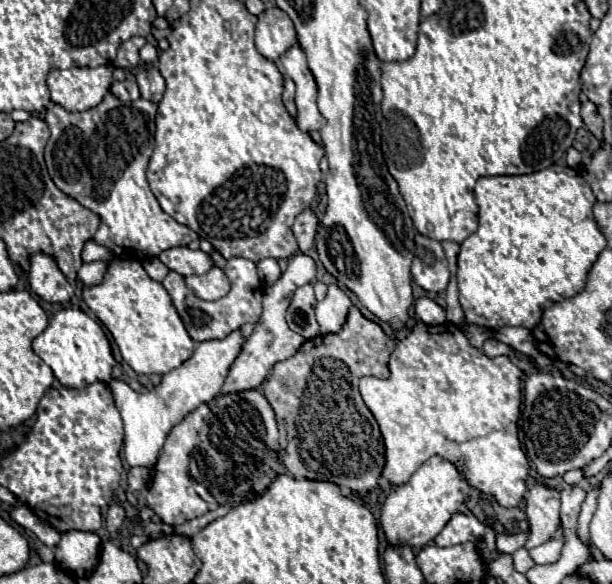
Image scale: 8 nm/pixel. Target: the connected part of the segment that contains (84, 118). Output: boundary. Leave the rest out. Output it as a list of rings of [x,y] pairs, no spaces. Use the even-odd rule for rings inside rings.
[[[112,93],[100,105],[82,113],[70,113],[56,103],[46,107],[46,123],[52,133],[46,145],[48,173],[60,191],[100,217],[100,227],[92,239],[116,257],[158,255],[164,249],[190,243],[192,229],[162,211],[146,181],[146,167],[154,151],[156,109],[146,99],[126,107]],[[84,135],[96,135],[98,143],[86,141]]]

